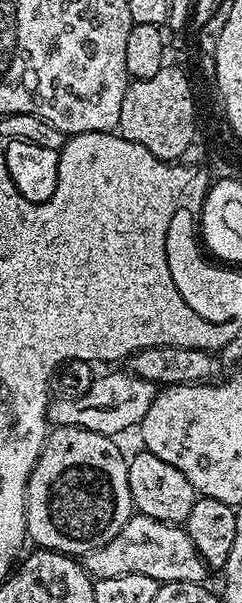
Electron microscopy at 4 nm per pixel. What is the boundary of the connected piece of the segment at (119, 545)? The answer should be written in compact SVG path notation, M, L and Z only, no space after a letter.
M133 514L105 546L87 553L85 567L95 580L121 574L145 574L165 584L203 584L209 569L197 554L186 527L166 524L157 518Z

